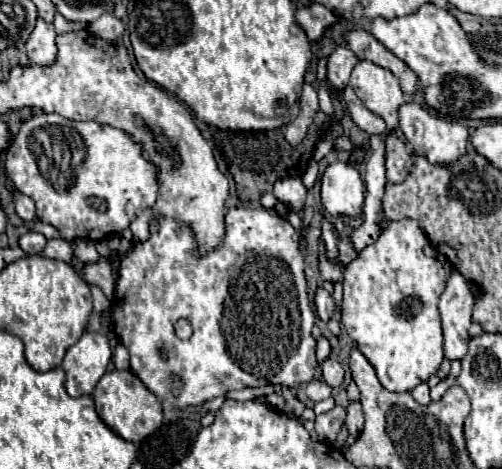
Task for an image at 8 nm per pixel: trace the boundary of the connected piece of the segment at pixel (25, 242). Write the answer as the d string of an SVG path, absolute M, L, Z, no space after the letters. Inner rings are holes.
M28 231L26 235L20 237L18 241L20 249L26 253L26 255L40 255L44 251L44 245L46 245L46 237L40 235L40 233L34 233L34 231Z

